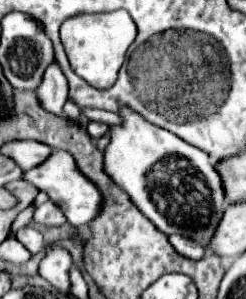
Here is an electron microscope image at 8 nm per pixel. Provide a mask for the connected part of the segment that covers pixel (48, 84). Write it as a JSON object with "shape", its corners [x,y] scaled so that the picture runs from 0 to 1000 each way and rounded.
{"shape":[[[232,207],[183,234],[175,274],[150,294],[150,334],[183,375],[240,395],[256,388],[256,355],[272,341],[272,268]]]}

